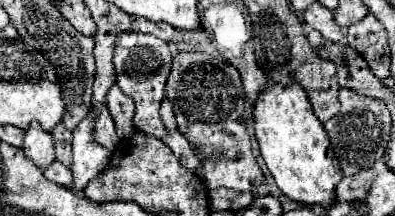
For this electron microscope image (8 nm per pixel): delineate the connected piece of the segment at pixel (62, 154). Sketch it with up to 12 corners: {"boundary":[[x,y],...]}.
{"boundary":[[56,141],[56,159],[72,167],[72,145]]}

